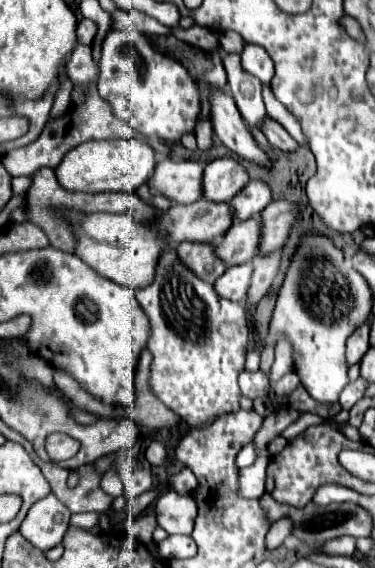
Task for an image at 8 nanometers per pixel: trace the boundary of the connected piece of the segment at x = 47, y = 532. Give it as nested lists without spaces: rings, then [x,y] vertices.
[[[48,494],[28,510],[20,534],[38,550],[50,550],[62,542],[70,522],[70,510],[54,496]]]

